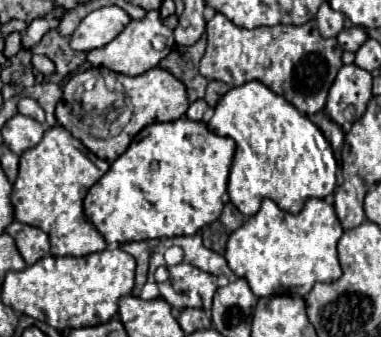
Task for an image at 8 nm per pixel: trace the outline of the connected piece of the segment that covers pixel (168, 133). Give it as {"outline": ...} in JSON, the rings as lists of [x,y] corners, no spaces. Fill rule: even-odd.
{"outline":[[[187,118],[155,122],[135,136],[107,174],[87,192],[85,216],[107,244],[191,236],[219,218],[233,154],[235,142],[209,132],[203,122]],[[153,162],[157,168],[151,166]]]}

